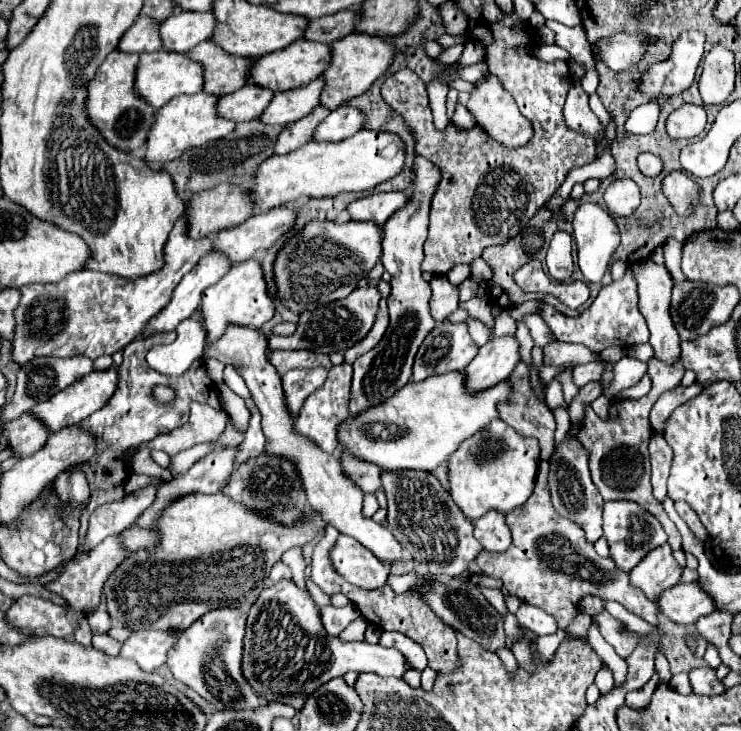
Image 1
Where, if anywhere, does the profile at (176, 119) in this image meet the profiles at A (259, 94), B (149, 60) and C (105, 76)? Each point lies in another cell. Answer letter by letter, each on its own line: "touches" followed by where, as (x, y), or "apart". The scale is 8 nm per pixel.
A: touches (220, 116)
B: touches (178, 95)
C: touches (150, 124)

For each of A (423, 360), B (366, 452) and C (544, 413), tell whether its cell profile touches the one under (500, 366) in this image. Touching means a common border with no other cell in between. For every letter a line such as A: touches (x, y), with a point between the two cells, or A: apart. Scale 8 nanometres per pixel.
A: touches (472, 360)
B: touches (479, 391)
C: touches (512, 370)

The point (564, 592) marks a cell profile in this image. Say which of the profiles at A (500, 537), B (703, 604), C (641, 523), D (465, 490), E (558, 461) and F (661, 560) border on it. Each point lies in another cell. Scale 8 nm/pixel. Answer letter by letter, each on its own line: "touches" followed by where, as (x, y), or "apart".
A: touches (503, 551)
B: touches (656, 607)
C: touches (618, 566)
D: touches (533, 487)
E: touches (558, 513)
F: touches (639, 588)

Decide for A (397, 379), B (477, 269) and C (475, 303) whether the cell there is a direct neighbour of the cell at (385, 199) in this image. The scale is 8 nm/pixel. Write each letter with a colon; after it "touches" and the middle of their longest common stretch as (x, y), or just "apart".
A: touches (395, 211)
B: apart
C: apart

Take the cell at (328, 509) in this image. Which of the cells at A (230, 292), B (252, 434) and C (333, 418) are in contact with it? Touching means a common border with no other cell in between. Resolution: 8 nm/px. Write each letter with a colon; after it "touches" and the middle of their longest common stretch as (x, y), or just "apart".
A: touches (233, 326)
B: touches (261, 424)
C: touches (310, 440)

